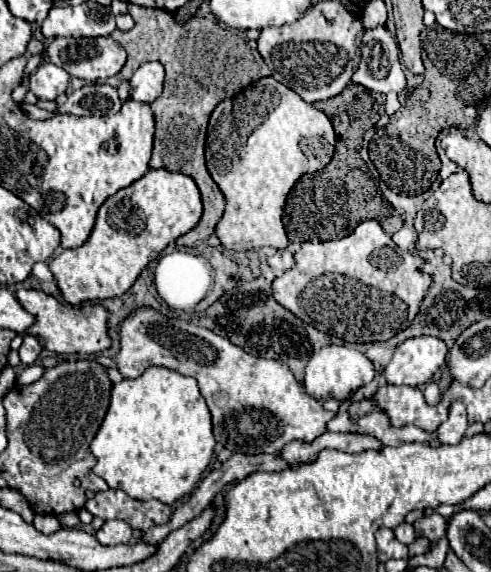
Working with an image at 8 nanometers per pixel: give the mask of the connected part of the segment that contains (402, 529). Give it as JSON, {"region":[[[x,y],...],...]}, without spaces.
{"region":[[[400,523],[400,525],[394,529],[394,533],[396,533],[396,539],[398,539],[400,543],[404,543],[404,545],[410,545],[410,543],[416,539],[414,527],[408,525],[408,523]]]}

